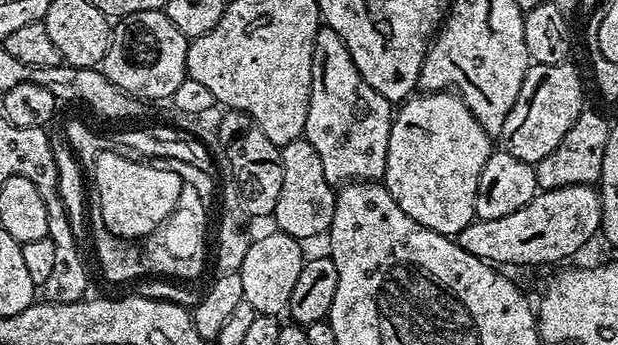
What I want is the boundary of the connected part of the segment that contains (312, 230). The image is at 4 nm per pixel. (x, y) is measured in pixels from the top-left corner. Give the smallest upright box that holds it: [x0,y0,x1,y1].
[272,137,338,240]

